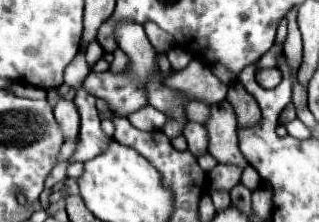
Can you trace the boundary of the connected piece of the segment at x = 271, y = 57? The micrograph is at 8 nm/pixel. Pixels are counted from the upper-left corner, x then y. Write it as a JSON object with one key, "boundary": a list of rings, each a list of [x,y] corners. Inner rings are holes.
{"boundary":[[[282,43],[272,45],[272,49],[266,51],[266,53],[258,59],[256,71],[262,71],[262,69],[266,69],[266,67],[278,67],[278,57],[280,57],[280,53],[282,53],[282,47],[284,47]]]}

